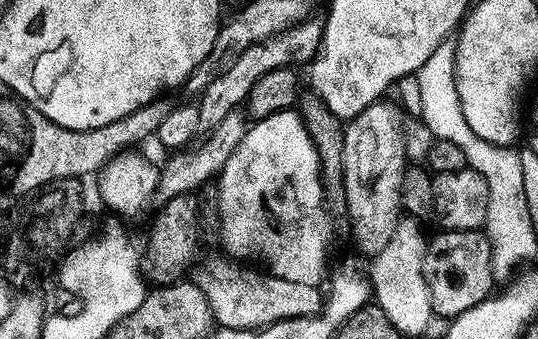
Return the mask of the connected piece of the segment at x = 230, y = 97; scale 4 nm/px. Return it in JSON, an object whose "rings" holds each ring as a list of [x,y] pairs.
{"rings":[[[307,18],[302,23],[292,25],[292,27],[269,37],[267,40],[250,46],[229,71],[226,71],[220,78],[216,78],[202,92],[197,101],[200,110],[200,133],[210,132],[216,126],[220,126],[221,120],[227,114],[239,111],[245,105],[252,86],[256,86],[256,81],[263,74],[268,74],[268,70],[309,65],[318,55],[323,42],[323,21],[314,19]]]}

